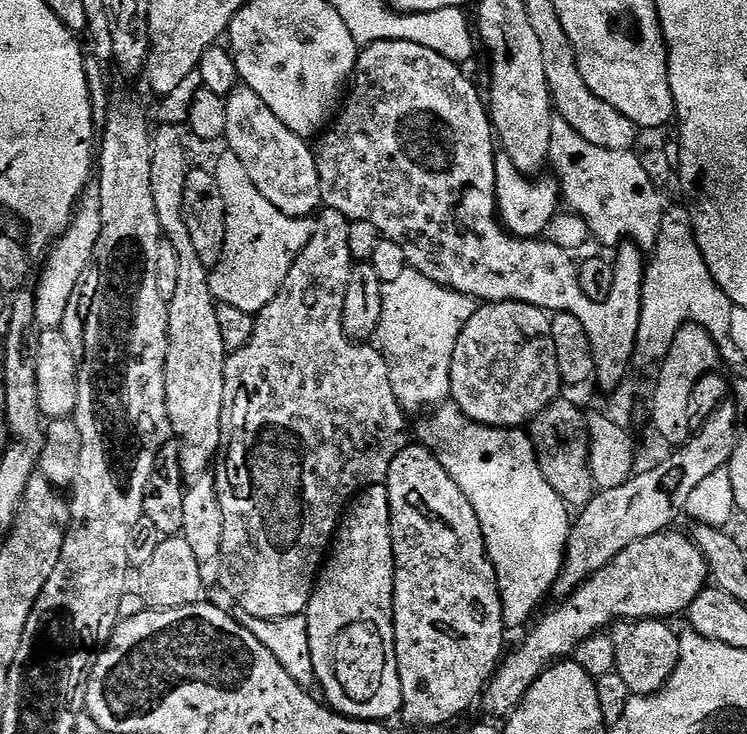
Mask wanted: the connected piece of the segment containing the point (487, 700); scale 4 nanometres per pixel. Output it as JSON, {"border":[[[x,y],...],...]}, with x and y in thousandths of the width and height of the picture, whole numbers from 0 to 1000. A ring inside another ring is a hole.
{"border":[[[906,722],[882,725],[870,733],[859,733],[849,738],[849,744],[838,744],[833,755],[827,755],[806,777],[793,781],[783,796],[776,797],[764,812],[759,813],[746,826],[740,834],[734,834],[712,856],[712,862],[692,880],[681,887],[671,898],[664,917],[653,928],[653,936],[645,944],[645,960],[659,975],[679,978],[701,958],[701,947],[707,937],[719,924],[728,917],[728,911],[740,902],[754,901],[764,895],[771,887],[771,881],[782,872],[788,872],[799,865],[805,858],[823,851],[826,847],[837,845],[886,845],[893,846],[894,839],[905,839],[920,835],[921,827],[940,809],[942,802],[949,800],[950,781],[948,767],[934,749],[934,744],[926,737],[925,729],[916,730]]]}

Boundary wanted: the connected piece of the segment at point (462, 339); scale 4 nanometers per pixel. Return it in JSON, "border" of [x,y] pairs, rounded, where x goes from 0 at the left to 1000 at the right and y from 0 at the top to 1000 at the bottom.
{"border":[[[673,409],[671,414],[644,413],[635,431],[624,439],[622,447],[612,463],[610,482],[606,488],[605,533],[602,540],[613,552],[617,563],[635,578],[649,578],[653,583],[696,586],[711,574],[712,568],[720,565],[726,559],[731,559],[731,553],[736,553],[739,546],[751,538],[750,529],[752,530],[752,519],[747,504],[747,482],[742,477],[739,431],[730,425],[727,420],[716,420],[708,414],[695,414],[687,409]]]}

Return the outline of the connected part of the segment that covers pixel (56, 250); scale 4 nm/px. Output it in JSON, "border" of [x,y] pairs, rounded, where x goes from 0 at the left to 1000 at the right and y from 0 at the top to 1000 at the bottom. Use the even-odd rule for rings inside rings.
{"border":[[[114,271],[103,282],[94,309],[68,334],[70,345],[64,349],[64,361],[54,371],[54,383],[48,387],[46,407],[48,411],[48,441],[55,448],[79,448],[88,431],[90,413],[102,392],[118,371],[129,347],[129,337],[137,319],[137,297],[134,296],[133,271]]]}

